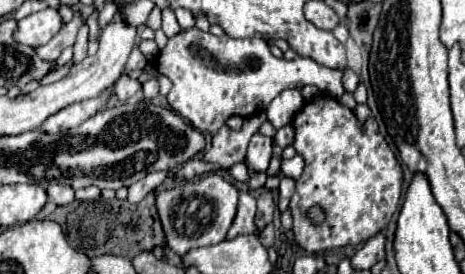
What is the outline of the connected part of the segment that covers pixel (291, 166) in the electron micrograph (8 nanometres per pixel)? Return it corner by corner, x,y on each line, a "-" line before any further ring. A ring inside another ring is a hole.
296,154
294,158
290,158
290,160
282,160
282,166
280,166
282,176
286,176
286,178
294,178
294,180
300,178
302,168
304,168
304,160
302,160
298,154

